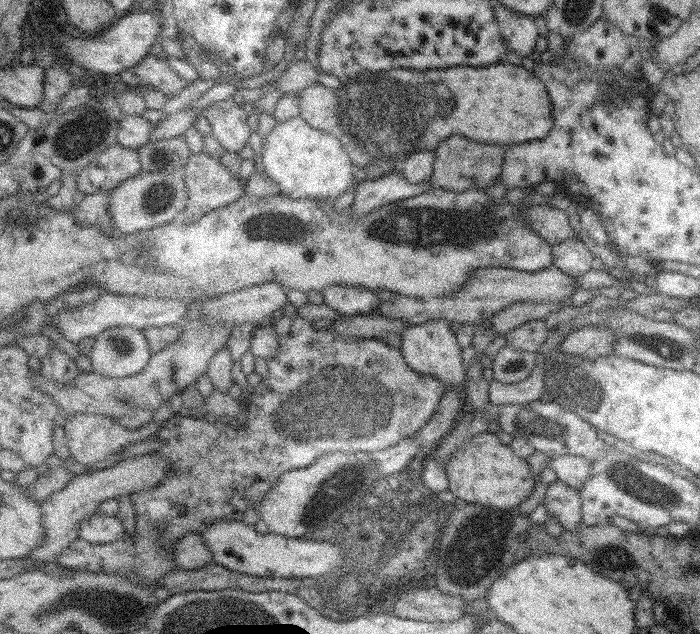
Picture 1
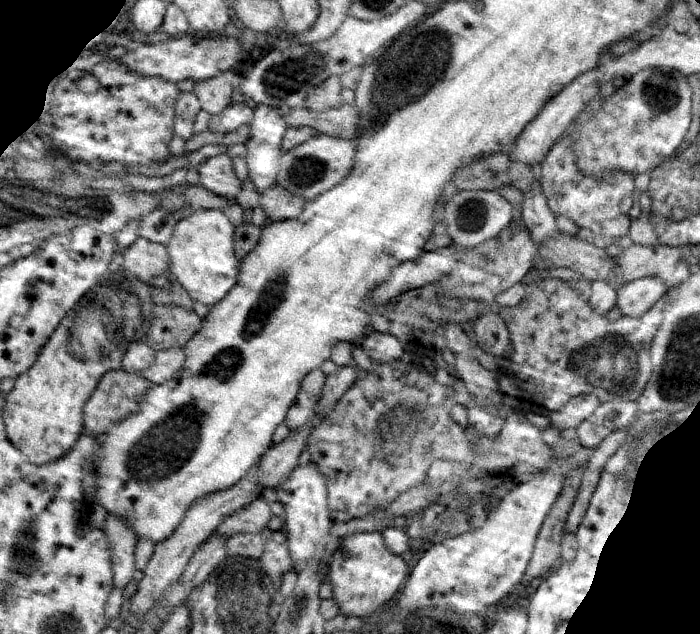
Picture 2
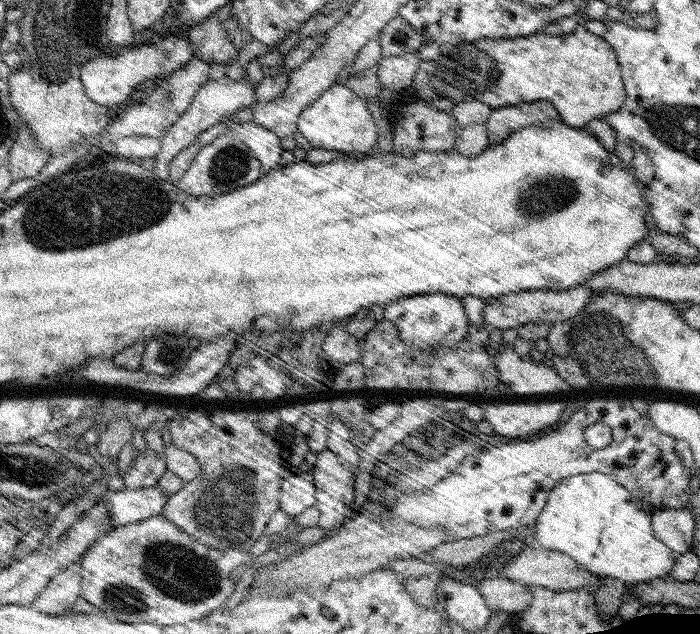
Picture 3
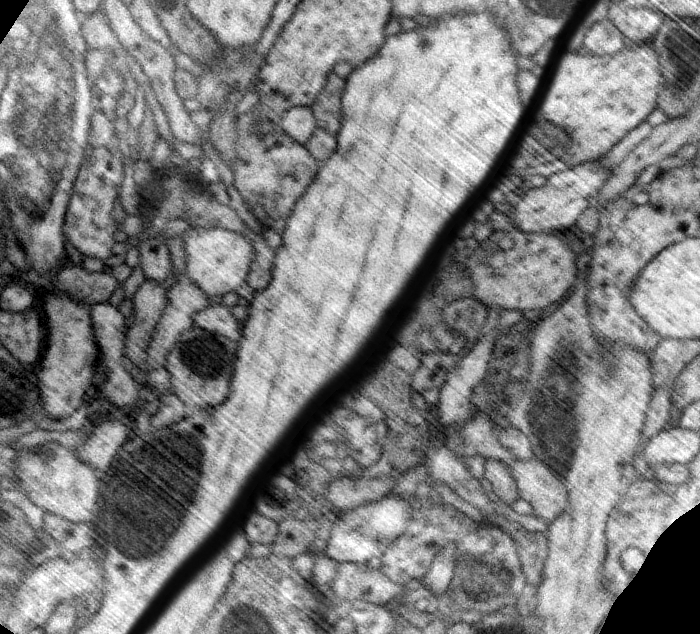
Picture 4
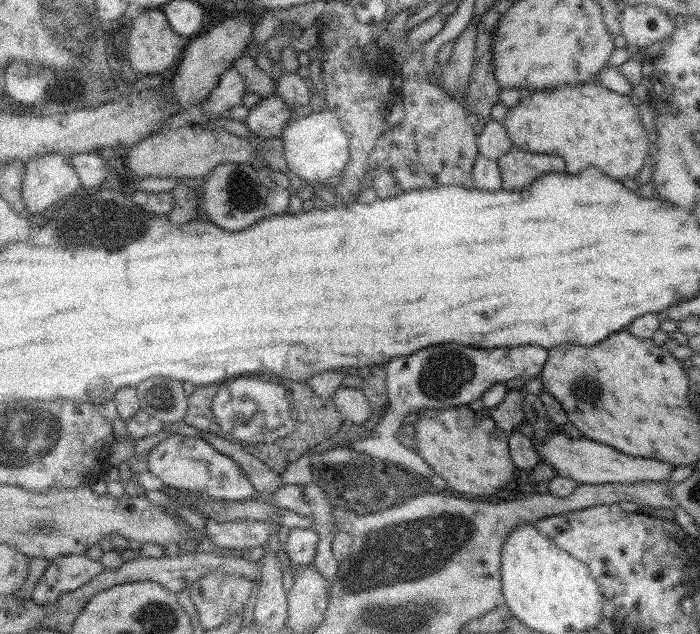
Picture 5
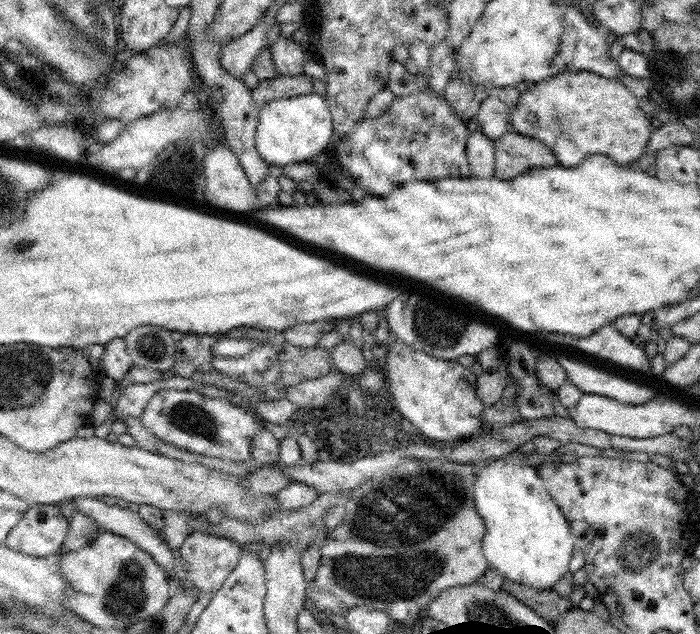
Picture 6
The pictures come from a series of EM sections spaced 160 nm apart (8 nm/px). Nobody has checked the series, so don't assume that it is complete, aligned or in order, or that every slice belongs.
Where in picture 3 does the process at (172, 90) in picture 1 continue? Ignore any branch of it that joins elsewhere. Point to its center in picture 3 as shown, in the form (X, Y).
(207, 40)

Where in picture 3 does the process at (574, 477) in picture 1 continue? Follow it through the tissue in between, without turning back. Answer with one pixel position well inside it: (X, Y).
(671, 419)

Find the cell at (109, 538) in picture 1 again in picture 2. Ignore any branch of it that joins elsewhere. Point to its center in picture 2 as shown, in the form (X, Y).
(636, 298)

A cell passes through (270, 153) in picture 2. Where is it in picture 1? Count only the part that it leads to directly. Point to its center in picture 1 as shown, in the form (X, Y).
(132, 132)

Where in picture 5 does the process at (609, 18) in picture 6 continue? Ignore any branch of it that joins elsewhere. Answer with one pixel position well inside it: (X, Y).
(640, 26)

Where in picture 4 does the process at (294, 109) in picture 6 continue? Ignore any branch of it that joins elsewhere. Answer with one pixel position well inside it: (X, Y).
(218, 261)

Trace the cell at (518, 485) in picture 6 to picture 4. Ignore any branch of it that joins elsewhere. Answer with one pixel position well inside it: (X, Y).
(684, 293)

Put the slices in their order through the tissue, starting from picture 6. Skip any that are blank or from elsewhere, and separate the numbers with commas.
6, 5, 4, 3, 2, 1

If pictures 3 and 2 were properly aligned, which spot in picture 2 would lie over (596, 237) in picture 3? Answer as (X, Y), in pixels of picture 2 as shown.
(158, 520)

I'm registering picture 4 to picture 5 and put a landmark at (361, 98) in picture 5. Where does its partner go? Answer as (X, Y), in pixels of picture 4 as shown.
(184, 194)

